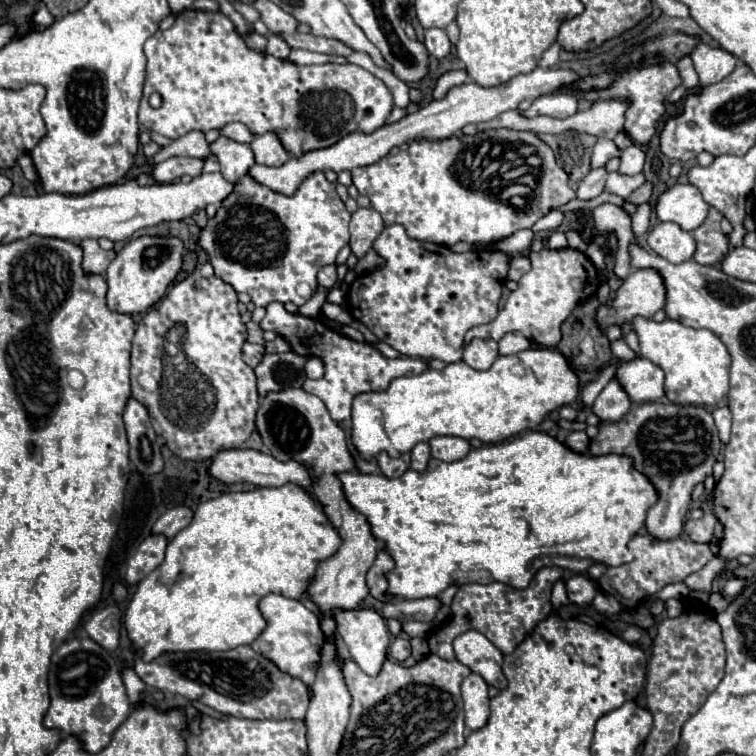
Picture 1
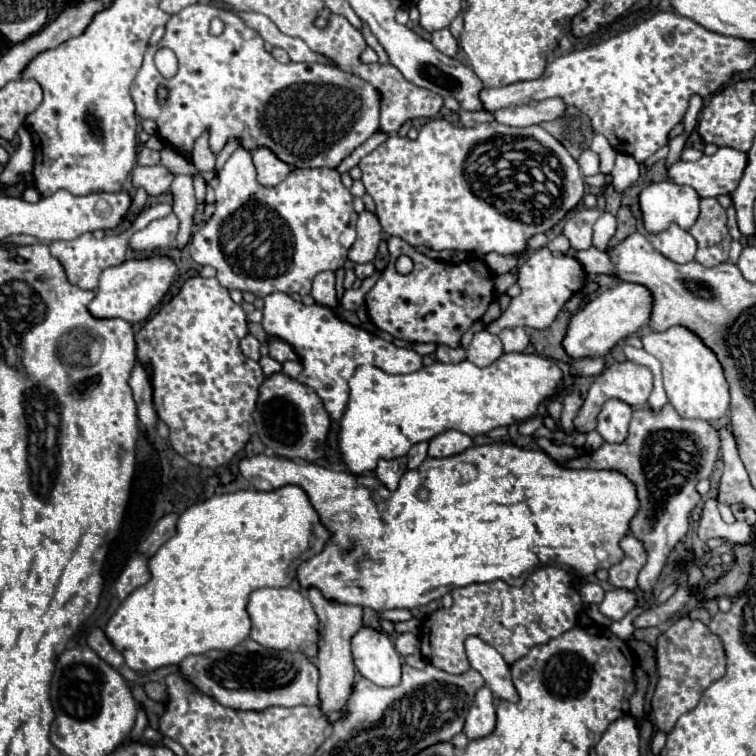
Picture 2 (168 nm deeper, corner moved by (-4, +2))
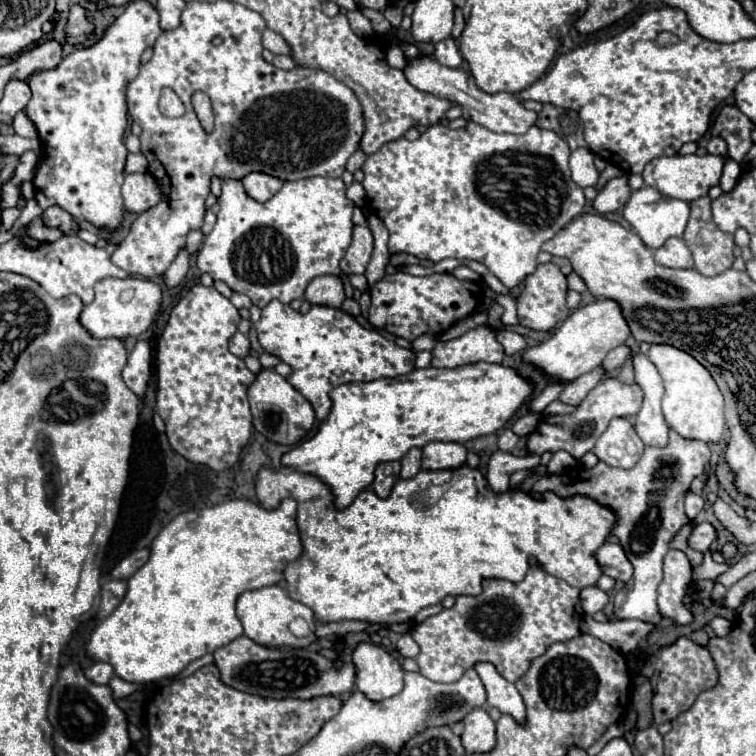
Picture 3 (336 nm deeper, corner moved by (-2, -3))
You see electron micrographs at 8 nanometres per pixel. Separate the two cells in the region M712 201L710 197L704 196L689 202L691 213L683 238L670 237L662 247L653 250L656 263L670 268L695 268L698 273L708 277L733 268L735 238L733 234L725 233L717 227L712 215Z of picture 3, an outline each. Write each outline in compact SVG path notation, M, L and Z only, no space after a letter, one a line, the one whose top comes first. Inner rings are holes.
M704 196L689 202L691 213L686 230L683 233L684 242L687 243L687 247L692 252L694 261L693 268L698 273L701 273L701 275L708 277L719 275L719 273L726 271L726 269L733 268L733 262L736 256L733 252L736 248L733 234L725 233L719 229L713 220L712 201L710 197Z
M670 237L662 247L653 250L656 263L670 268L693 268L694 261L684 238Z

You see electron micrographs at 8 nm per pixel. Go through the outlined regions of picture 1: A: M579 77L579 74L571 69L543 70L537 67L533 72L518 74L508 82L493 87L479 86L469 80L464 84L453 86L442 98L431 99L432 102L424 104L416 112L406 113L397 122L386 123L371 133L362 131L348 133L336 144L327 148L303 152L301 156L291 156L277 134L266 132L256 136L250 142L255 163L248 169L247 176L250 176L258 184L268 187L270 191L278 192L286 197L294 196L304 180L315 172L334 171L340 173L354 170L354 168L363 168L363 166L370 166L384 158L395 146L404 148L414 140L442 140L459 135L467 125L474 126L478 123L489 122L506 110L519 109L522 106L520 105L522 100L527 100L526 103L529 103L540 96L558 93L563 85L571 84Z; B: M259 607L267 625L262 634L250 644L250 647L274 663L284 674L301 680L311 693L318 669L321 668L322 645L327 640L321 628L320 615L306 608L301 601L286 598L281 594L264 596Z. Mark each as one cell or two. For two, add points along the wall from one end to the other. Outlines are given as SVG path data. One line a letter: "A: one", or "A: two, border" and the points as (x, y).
A: two, border (291, 157), (277, 165), (255, 163)
B: one

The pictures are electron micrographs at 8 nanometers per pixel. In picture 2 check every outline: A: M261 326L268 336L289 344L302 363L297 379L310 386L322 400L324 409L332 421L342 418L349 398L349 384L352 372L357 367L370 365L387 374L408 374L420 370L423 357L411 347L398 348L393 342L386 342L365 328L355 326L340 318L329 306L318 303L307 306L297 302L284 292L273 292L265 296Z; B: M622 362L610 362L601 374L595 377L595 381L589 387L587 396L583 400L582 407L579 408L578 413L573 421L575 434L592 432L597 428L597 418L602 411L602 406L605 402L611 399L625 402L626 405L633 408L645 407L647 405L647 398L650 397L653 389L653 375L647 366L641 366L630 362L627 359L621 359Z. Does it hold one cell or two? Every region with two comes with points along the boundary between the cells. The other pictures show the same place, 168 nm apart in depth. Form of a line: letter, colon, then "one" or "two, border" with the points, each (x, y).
A: one
B: one

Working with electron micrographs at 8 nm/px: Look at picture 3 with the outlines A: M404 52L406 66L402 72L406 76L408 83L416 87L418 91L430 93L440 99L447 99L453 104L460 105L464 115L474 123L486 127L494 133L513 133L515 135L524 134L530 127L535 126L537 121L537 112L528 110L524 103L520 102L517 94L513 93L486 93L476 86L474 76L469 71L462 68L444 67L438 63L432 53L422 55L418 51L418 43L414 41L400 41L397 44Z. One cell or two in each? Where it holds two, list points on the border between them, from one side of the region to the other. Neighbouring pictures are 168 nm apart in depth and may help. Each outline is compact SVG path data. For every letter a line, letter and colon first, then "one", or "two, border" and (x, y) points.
A: one

